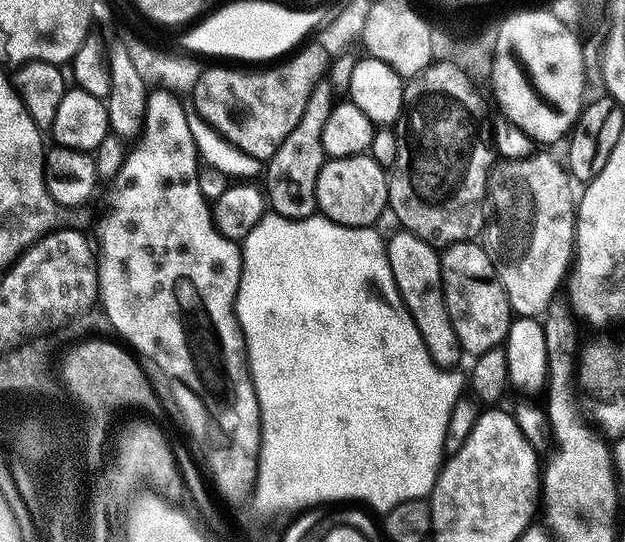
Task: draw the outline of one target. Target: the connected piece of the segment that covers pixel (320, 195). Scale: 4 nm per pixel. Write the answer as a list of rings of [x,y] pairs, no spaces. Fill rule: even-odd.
[[[371,153],[355,154],[354,156],[342,156],[341,158],[328,158],[325,161],[317,178],[317,204],[318,210],[331,222],[337,222],[343,226],[371,226],[377,225],[383,214],[388,210],[388,176],[389,171],[378,164],[378,160],[372,158]]]

